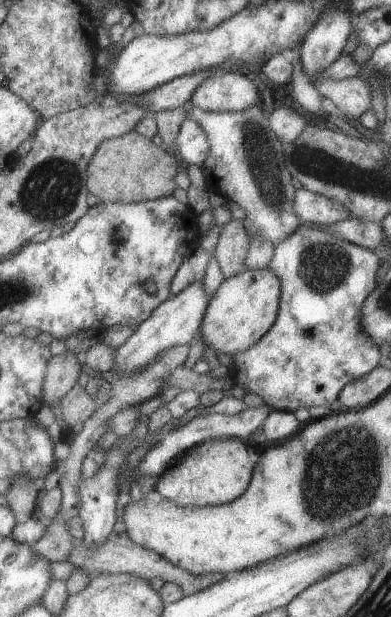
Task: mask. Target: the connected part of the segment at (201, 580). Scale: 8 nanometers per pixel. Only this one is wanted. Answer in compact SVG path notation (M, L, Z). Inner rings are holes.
M127 478L125 482L121 482L119 485L119 492L117 501L118 514L117 523L114 526L113 532L108 536L106 541L102 545L98 545L93 551L91 551L83 541L77 541L72 548L70 557L67 561L75 564L81 570L85 571L89 576L93 576L94 572L101 573L129 573L131 575L137 575L146 581L150 581L152 578L161 578L165 583L175 583L182 586L184 596L195 594L200 590L209 588L212 584L225 580L231 574L221 573L205 573L202 575L191 574L178 566L172 565L169 561L166 561L162 556L153 552L152 550L143 548L138 544L135 544L131 538L129 538L126 526L124 523L124 510L125 507L132 501L130 494L131 478Z

